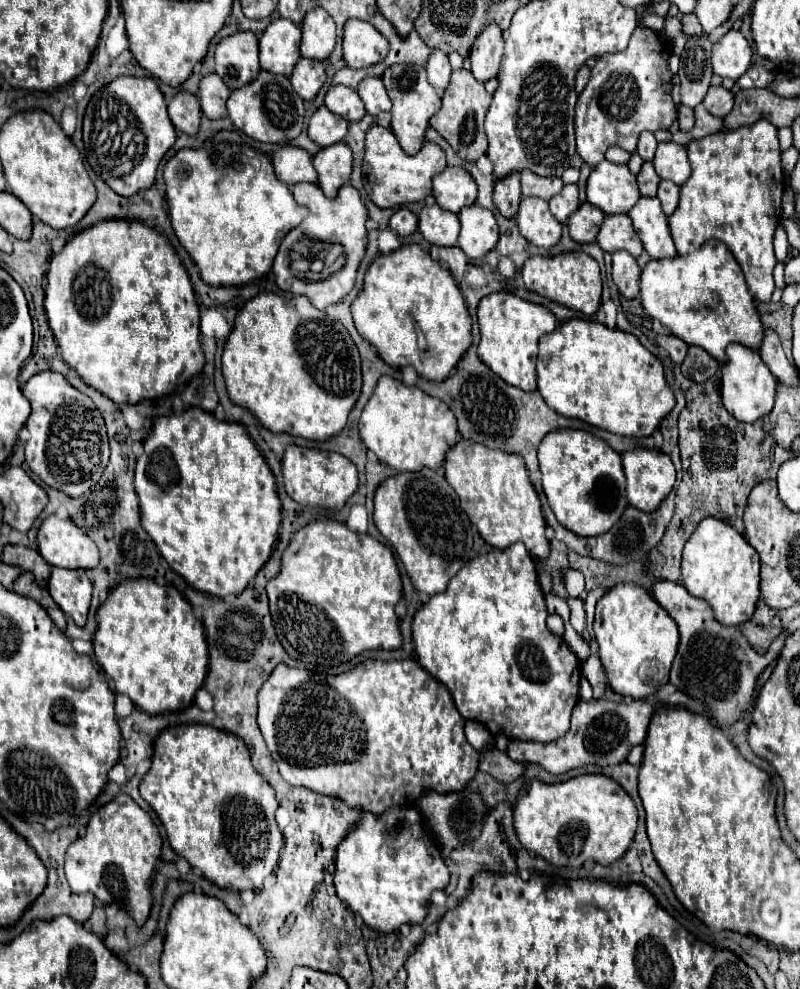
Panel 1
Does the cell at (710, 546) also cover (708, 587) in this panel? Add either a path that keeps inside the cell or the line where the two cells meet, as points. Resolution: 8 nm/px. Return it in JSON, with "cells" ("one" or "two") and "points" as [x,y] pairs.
{"cells":"one","points":[[705,567]]}

